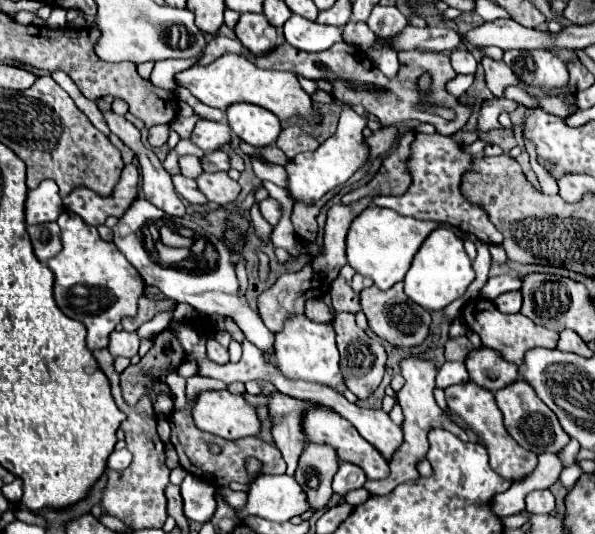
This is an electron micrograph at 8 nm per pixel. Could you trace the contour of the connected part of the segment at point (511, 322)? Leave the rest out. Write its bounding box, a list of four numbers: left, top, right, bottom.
[462,298,558,364]

